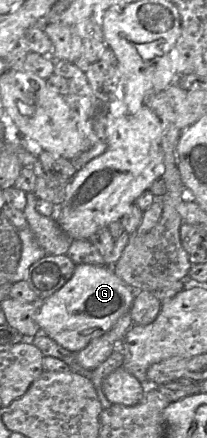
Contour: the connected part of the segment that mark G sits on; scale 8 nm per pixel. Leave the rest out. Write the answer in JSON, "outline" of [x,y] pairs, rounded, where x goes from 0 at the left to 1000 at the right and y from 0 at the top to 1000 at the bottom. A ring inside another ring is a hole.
{"outline":[[[362,605],[353,628],[285,662],[227,683],[188,685],[188,758],[367,808],[454,772],[517,760],[580,724],[628,712],[652,669],[556,626],[541,607]]]}

